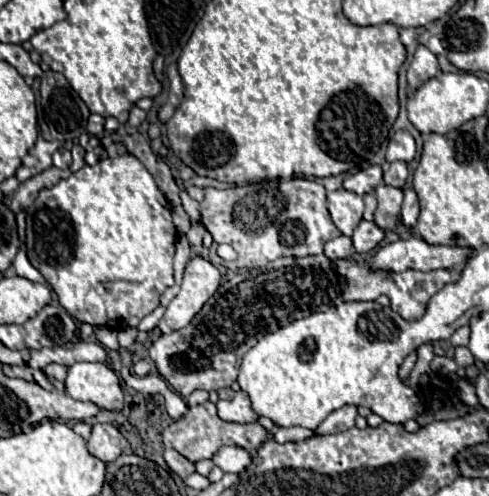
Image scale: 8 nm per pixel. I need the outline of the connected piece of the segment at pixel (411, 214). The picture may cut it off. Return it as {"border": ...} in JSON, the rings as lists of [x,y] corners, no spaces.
{"border":[[[403,189],[405,191],[405,201],[403,201],[403,209],[401,209],[401,223],[411,229],[417,223],[419,217],[419,201],[413,189]]]}

